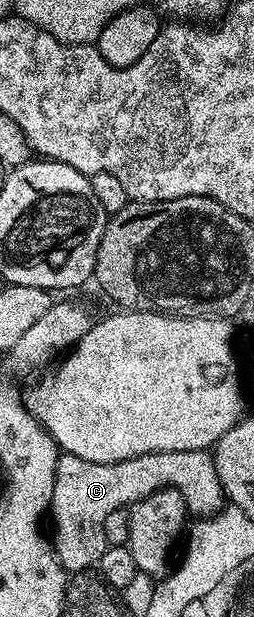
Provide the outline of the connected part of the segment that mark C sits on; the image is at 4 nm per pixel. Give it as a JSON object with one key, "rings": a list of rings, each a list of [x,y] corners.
{"rings":[[[210,451],[150,452],[121,462],[85,462],[85,458],[60,455],[53,482],[49,524],[55,527],[53,547],[63,571],[78,574],[98,565],[107,544],[103,523],[113,510],[130,509],[158,488],[176,488],[192,517],[213,516],[224,507],[223,486]]]}

